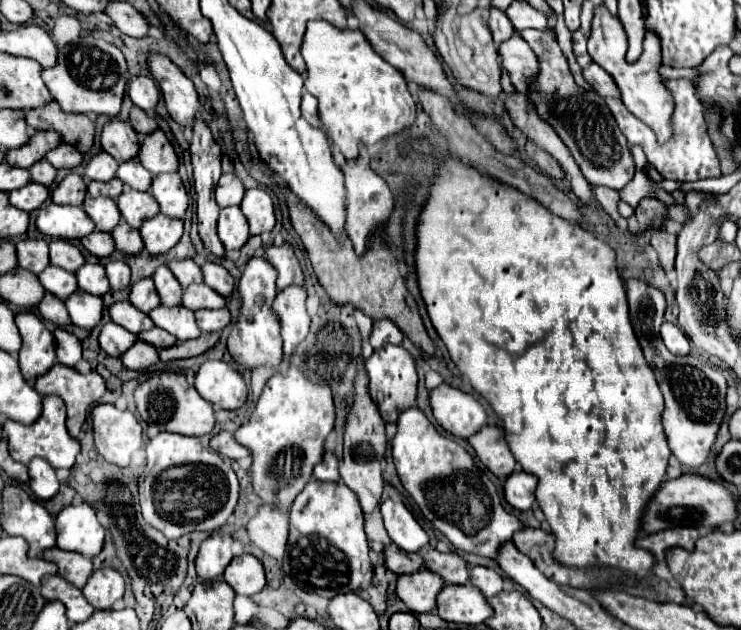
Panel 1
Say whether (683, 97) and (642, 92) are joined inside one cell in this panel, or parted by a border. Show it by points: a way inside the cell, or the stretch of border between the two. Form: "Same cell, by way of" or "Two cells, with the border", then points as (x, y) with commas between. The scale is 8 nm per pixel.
Two cells, with the border (673, 136), (674, 128), (672, 125), (672, 117), (675, 113), (675, 104), (673, 104), (673, 95), (672, 92), (669, 92), (666, 80)

